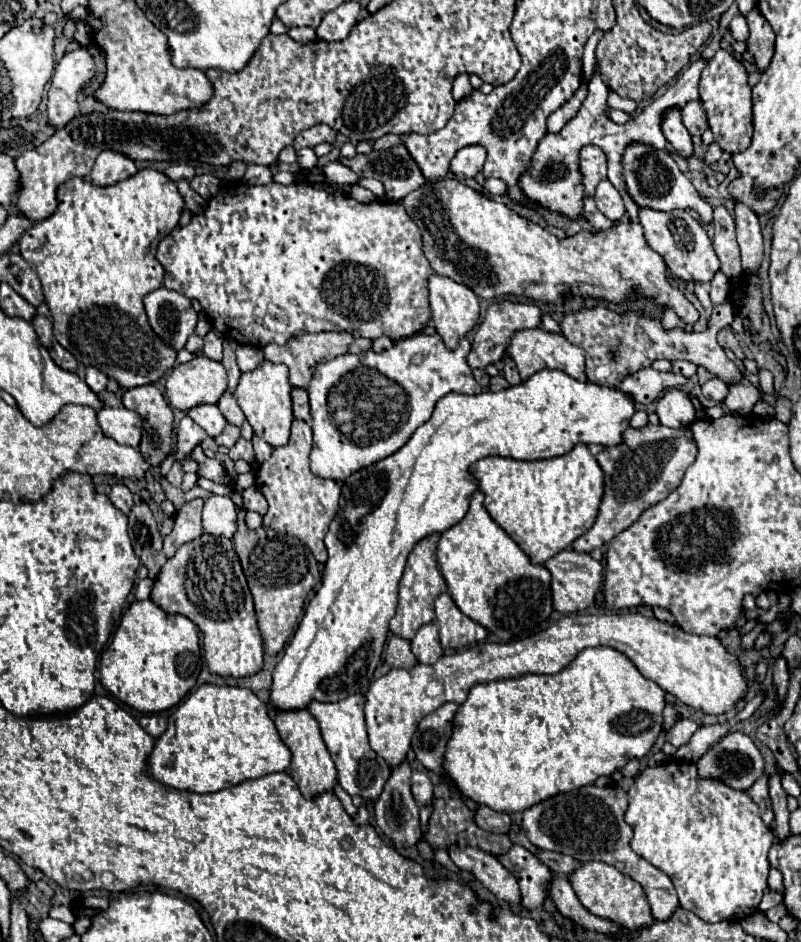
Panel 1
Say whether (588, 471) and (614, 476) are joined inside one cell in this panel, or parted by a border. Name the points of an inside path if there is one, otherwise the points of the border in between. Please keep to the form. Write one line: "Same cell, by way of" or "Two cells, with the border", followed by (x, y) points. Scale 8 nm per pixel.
Two cells, with the border (571, 547), (571, 544), (577, 538), (583, 536), (595, 524), (601, 502), (603, 501), (604, 472), (599, 466), (596, 456)

